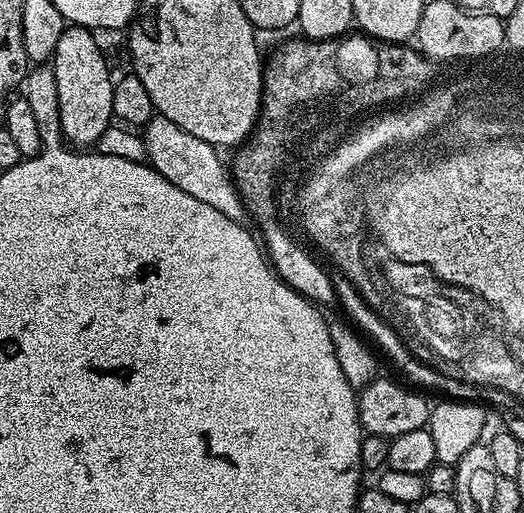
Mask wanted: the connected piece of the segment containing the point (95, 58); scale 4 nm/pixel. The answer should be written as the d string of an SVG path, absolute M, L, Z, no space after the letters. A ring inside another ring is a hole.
M65 27L50 61L54 82L58 86L63 139L72 146L95 145L114 120L112 110L114 76L108 73L104 52L100 49L99 42L92 36L95 35L91 28Z

